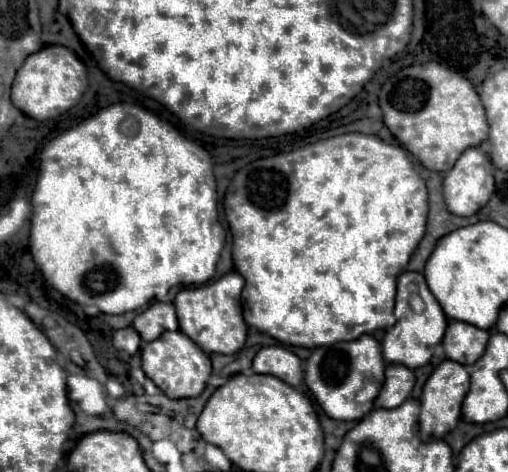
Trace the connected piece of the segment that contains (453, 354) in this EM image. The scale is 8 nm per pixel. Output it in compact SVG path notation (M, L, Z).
M449 321L443 349L445 357L461 365L473 365L485 351L485 343L489 341L489 331L481 331L469 323Z

